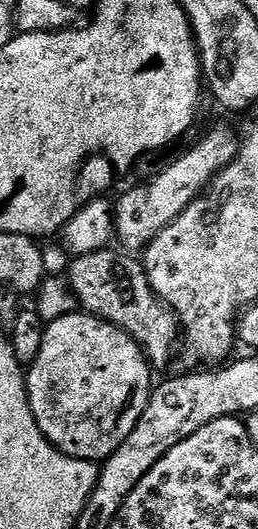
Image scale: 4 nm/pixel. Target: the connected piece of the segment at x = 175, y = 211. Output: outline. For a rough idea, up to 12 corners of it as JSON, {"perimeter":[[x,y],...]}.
{"perimeter":[[215,127],[113,207],[118,242],[146,249],[235,160]]}

